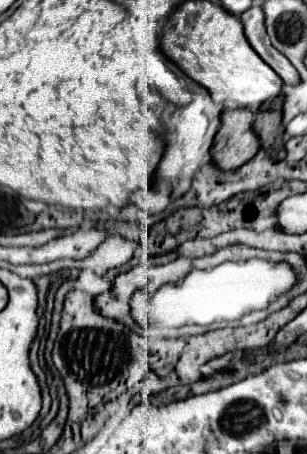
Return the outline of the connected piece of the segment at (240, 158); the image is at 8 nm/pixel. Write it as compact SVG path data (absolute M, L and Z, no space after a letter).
M249 107L225 109L221 113L221 129L211 147L211 157L219 169L237 169L237 165L253 159L259 151L259 139L253 133L253 117Z

